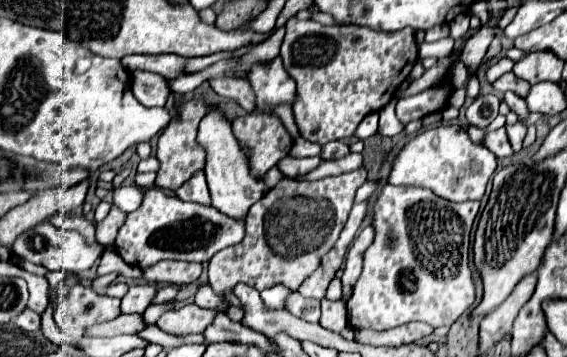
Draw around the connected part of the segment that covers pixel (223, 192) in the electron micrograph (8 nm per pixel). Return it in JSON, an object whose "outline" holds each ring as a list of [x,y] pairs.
{"outline":[[[210,111],[202,123],[200,123],[200,131],[198,131],[198,143],[208,151],[208,161],[206,161],[206,179],[208,179],[208,189],[210,189],[210,197],[212,197],[212,205],[234,219],[244,219],[248,215],[248,209],[260,201],[260,197],[264,197],[264,193],[268,193],[268,185],[260,183],[258,179],[254,179],[250,175],[248,169],[248,159],[244,157],[244,153],[240,153],[238,141],[228,125],[228,121],[216,113]]]}

